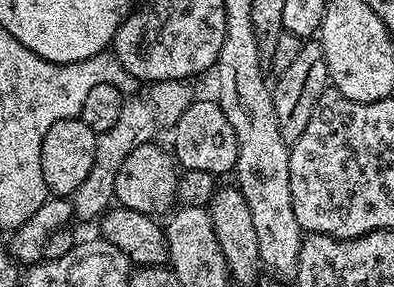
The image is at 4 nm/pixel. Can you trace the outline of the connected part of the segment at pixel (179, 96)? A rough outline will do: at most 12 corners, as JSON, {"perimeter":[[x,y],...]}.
{"perimeter":[[191,81],[153,82],[96,139],[94,168],[70,196],[95,223],[113,205],[122,160],[171,131]]}

